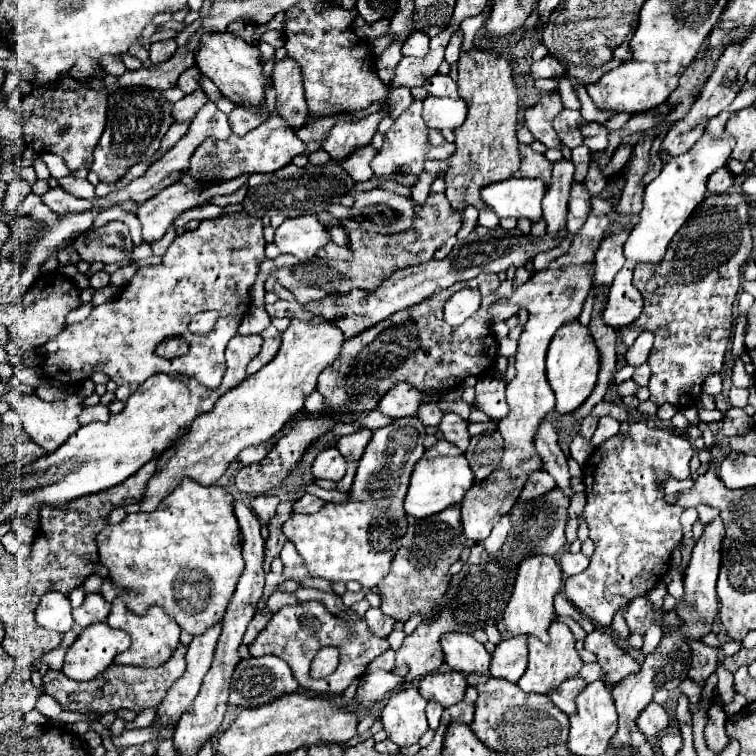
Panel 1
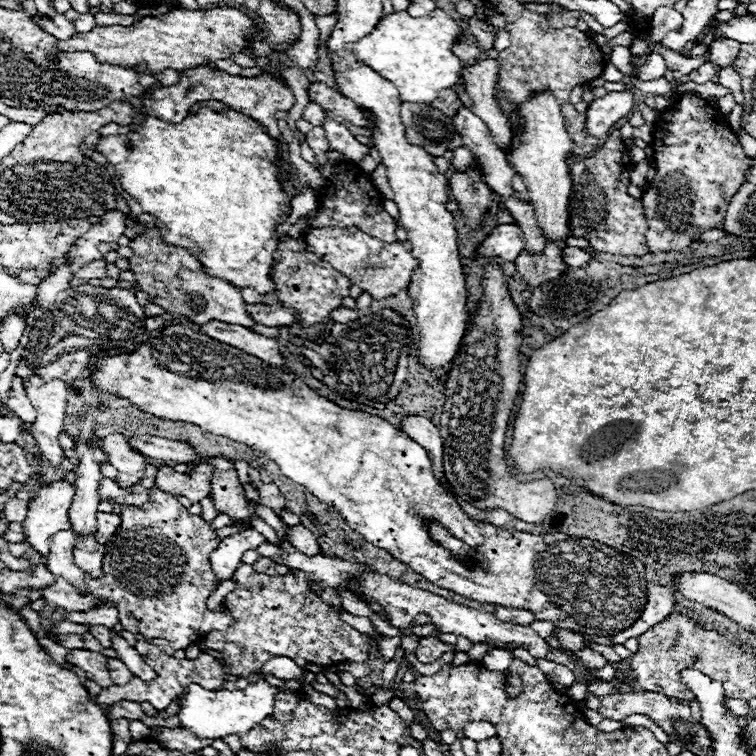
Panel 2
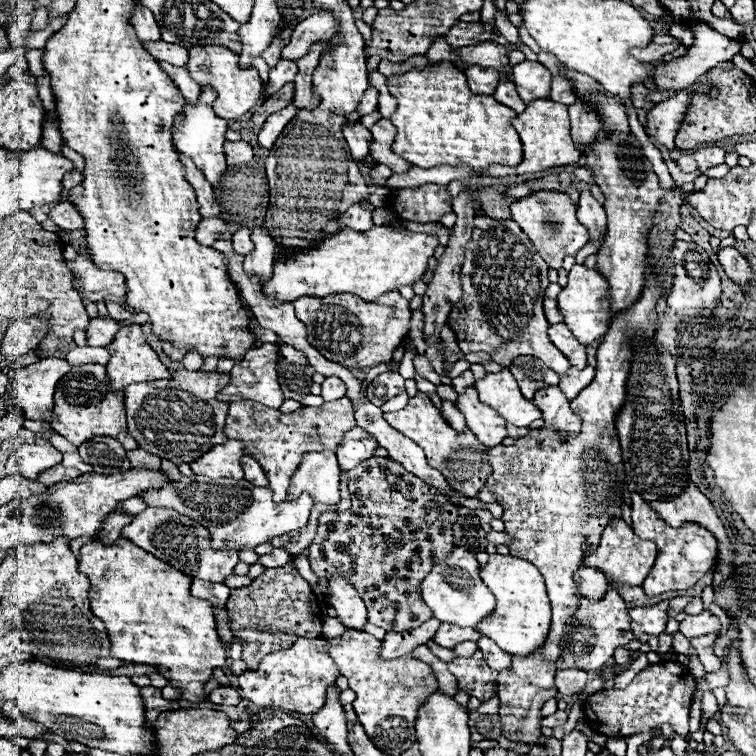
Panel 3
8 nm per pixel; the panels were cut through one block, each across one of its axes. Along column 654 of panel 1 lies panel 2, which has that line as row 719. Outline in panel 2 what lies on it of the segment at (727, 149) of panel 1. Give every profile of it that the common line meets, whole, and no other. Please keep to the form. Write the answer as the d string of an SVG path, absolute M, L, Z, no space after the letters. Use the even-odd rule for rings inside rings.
M258 680L256 684L246 686L244 690L204 690L198 684L192 684L192 688L184 690L184 696L178 698L180 710L178 720L182 728L192 730L198 738L212 738L222 740L228 734L244 734L256 724L260 724L266 716L272 714L274 708L274 696L278 688L270 686L264 680Z

